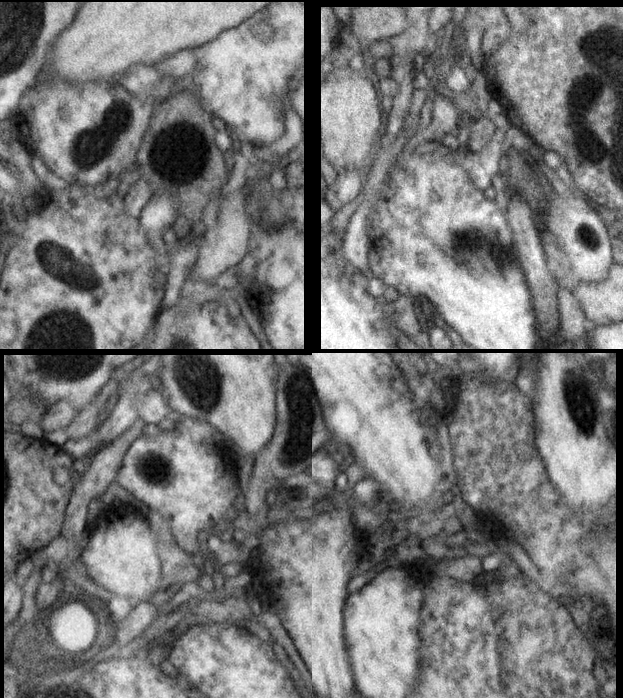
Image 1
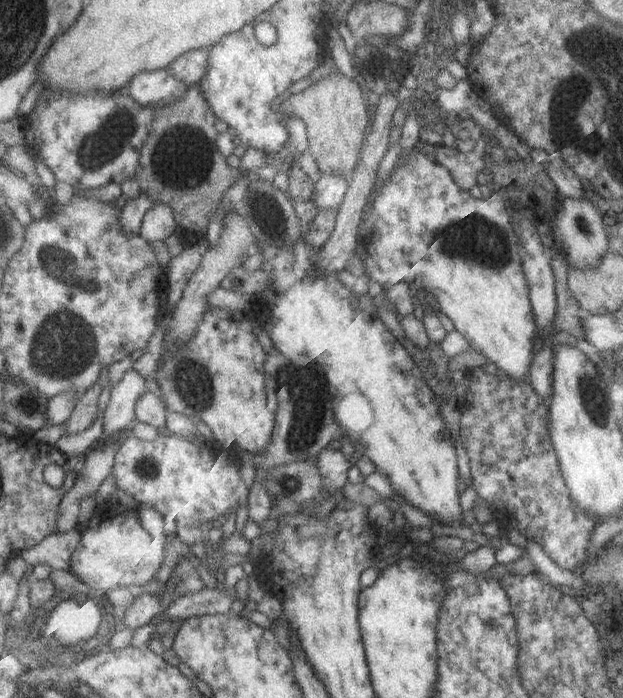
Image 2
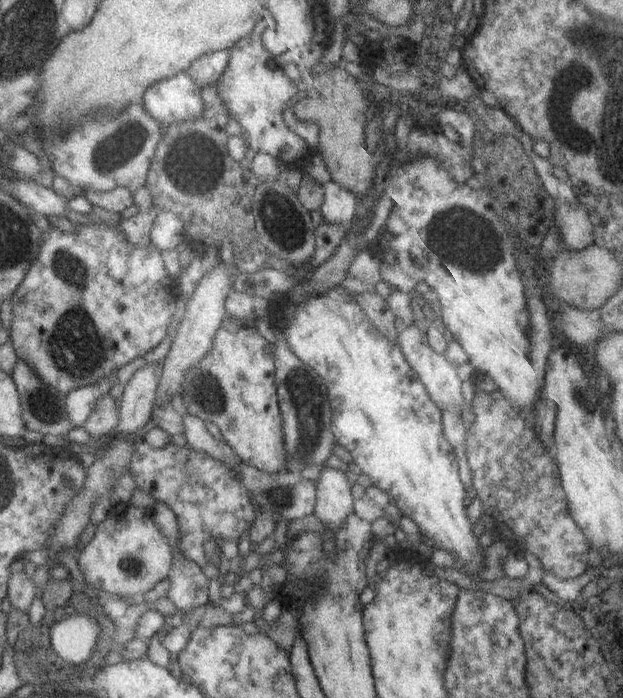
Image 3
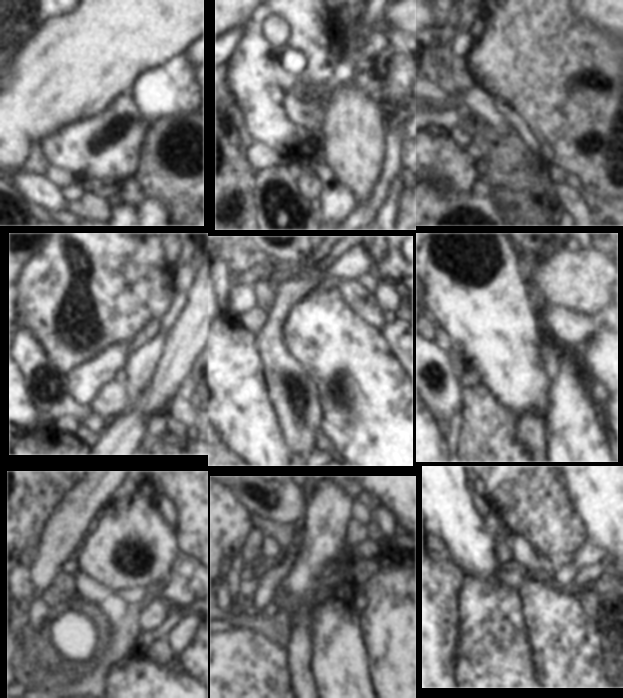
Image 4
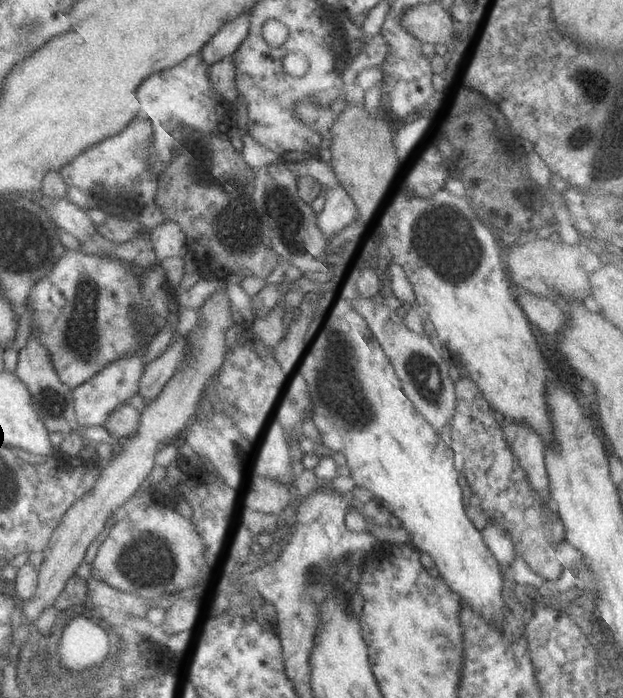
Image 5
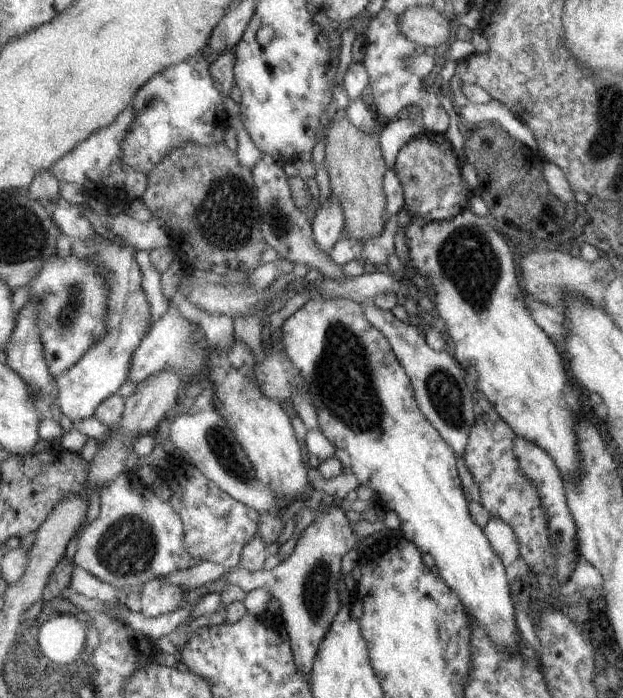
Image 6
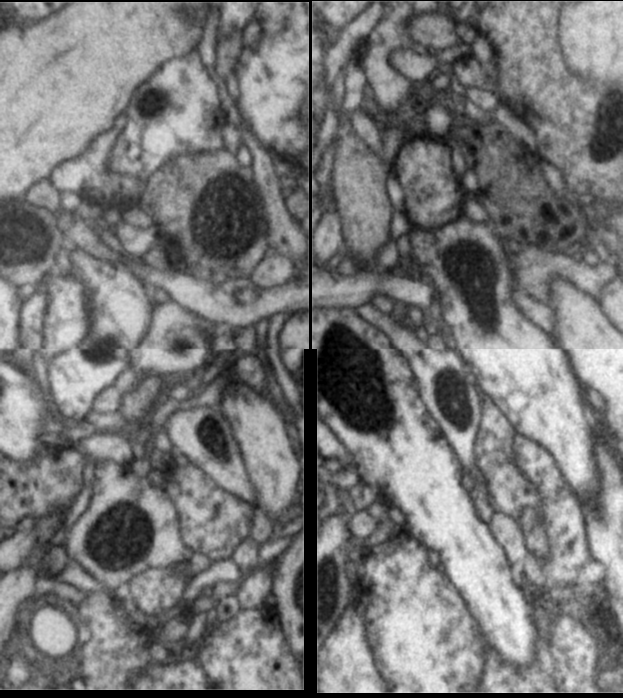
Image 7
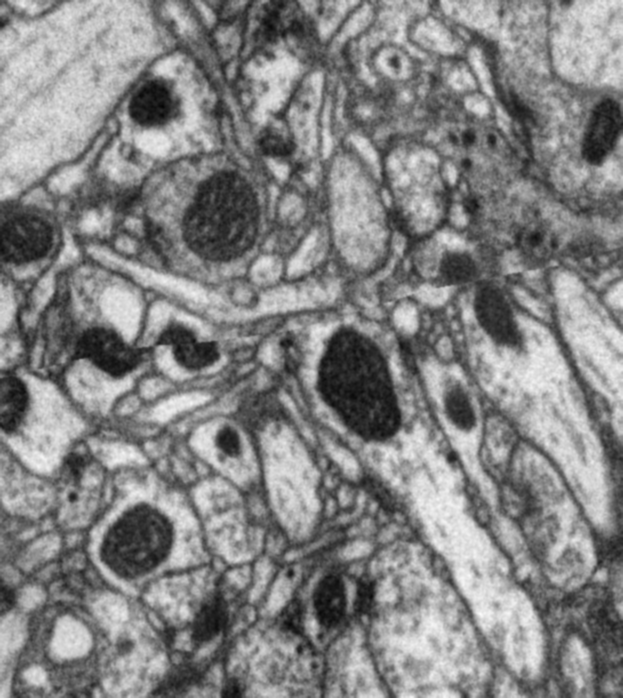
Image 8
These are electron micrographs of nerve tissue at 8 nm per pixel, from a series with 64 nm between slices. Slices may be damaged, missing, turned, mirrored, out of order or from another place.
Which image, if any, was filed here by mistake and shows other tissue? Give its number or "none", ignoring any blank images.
none

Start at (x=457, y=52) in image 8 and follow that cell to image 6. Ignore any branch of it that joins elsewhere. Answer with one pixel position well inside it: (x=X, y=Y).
(x=422, y=26)

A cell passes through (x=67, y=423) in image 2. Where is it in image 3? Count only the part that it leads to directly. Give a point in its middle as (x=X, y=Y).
(x=104, y=420)

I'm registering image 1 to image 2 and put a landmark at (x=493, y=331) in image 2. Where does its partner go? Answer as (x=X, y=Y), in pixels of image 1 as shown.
(x=497, y=341)

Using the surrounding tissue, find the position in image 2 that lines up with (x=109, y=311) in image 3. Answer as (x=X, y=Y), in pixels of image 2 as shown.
(x=97, y=307)

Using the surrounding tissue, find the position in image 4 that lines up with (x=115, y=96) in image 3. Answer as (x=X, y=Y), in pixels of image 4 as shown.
(x=104, y=81)

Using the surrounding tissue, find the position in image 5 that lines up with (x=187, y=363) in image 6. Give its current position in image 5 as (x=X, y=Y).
(x=205, y=375)

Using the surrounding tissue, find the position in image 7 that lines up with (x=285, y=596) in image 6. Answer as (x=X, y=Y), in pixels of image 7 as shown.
(x=277, y=588)

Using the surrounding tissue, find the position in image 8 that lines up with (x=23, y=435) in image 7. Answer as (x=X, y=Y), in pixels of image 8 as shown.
(x=40, y=441)

